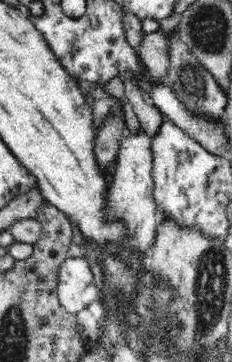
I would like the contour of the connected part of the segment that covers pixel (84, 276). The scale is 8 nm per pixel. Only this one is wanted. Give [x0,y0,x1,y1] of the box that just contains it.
[58,259,97,314]

